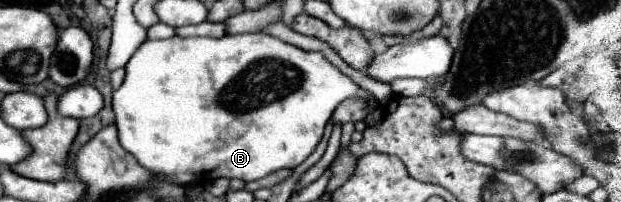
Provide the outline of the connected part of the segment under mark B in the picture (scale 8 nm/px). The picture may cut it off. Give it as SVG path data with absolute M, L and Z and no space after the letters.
M242 33L242 35L224 35L220 39L204 39L204 37L196 37L196 39L184 39L184 37L170 37L170 39L162 39L162 41L152 41L146 39L138 51L132 55L132 59L126 65L126 79L124 83L114 91L114 99L112 99L112 107L116 113L116 127L118 127L118 139L120 145L136 157L136 161L148 169L150 173L160 175L164 181L172 183L172 185L208 185L214 179L226 177L226 179L242 179L242 181L256 181L262 179L278 169L294 169L298 167L302 161L306 161L306 157L316 149L316 145L320 143L322 135L324 135L324 127L328 123L328 119L332 117L332 113L336 111L336 107L346 101L346 99L360 99L366 105L370 105L370 101L374 101L374 95L368 93L366 89L358 87L348 75L344 75L340 69L336 69L322 53L318 51L304 51L298 49L290 43L284 43L272 35L266 33Z

